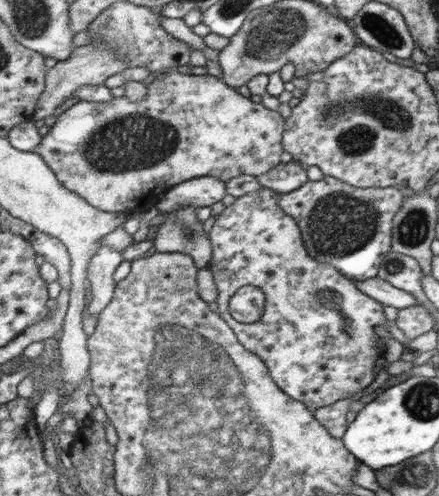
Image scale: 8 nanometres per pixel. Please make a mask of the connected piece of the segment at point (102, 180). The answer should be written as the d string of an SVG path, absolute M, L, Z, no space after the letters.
M170 70L170 75L164 79L154 79L147 87L146 96L142 100L132 102L125 96L113 97L110 102L88 102L79 101L57 116L56 122L50 127L47 134L41 138L40 144L33 150L38 152L53 171L57 180L65 186L69 192L74 192L82 199L86 199L91 206L102 210L102 212L142 212L142 208L150 210L155 207L157 200L164 193L165 188L174 187L182 181L193 180L194 178L213 177L224 182L233 180L241 175L258 177L277 164L280 164L280 156L283 149L282 139L285 131L285 119L278 113L278 110L270 110L258 99L247 98L238 93L238 90L227 85L224 80L212 75L188 75Z

